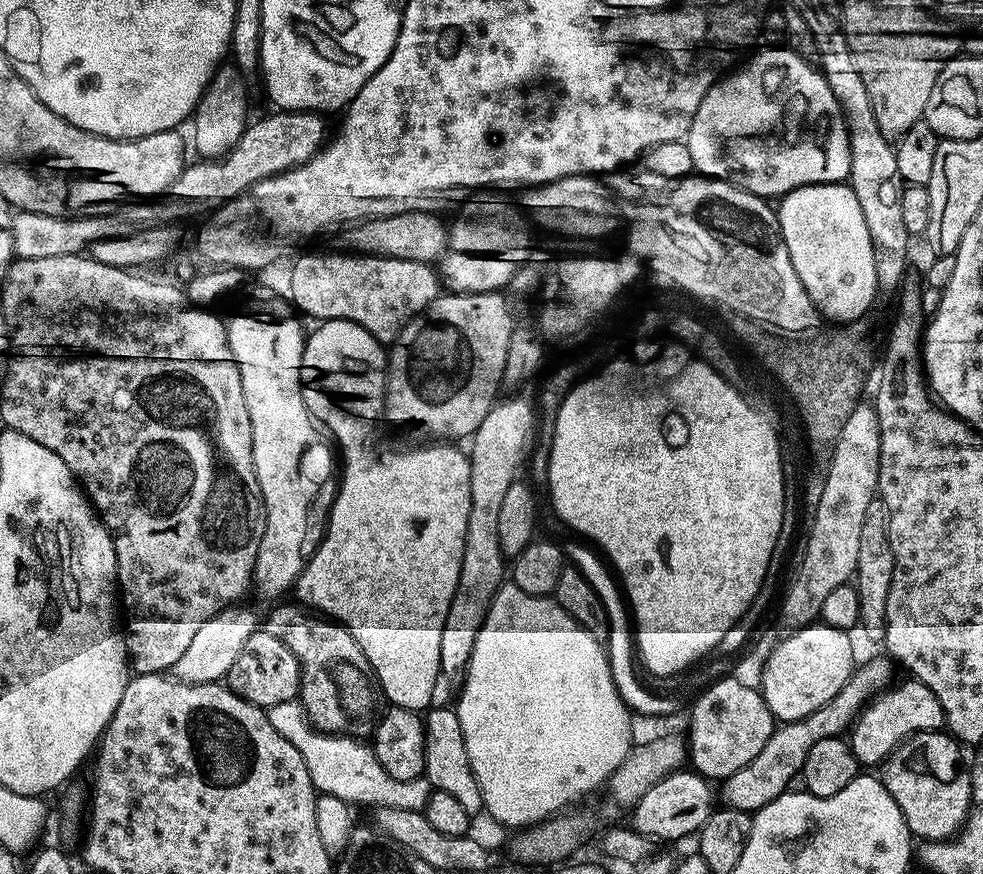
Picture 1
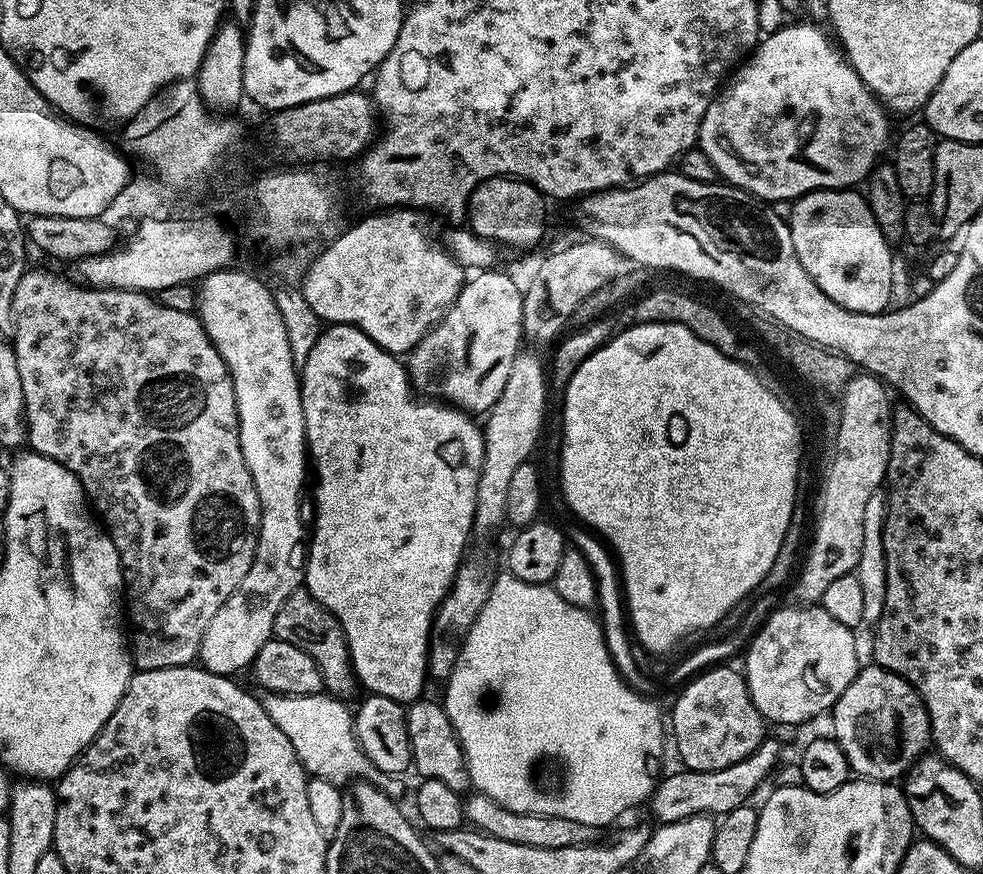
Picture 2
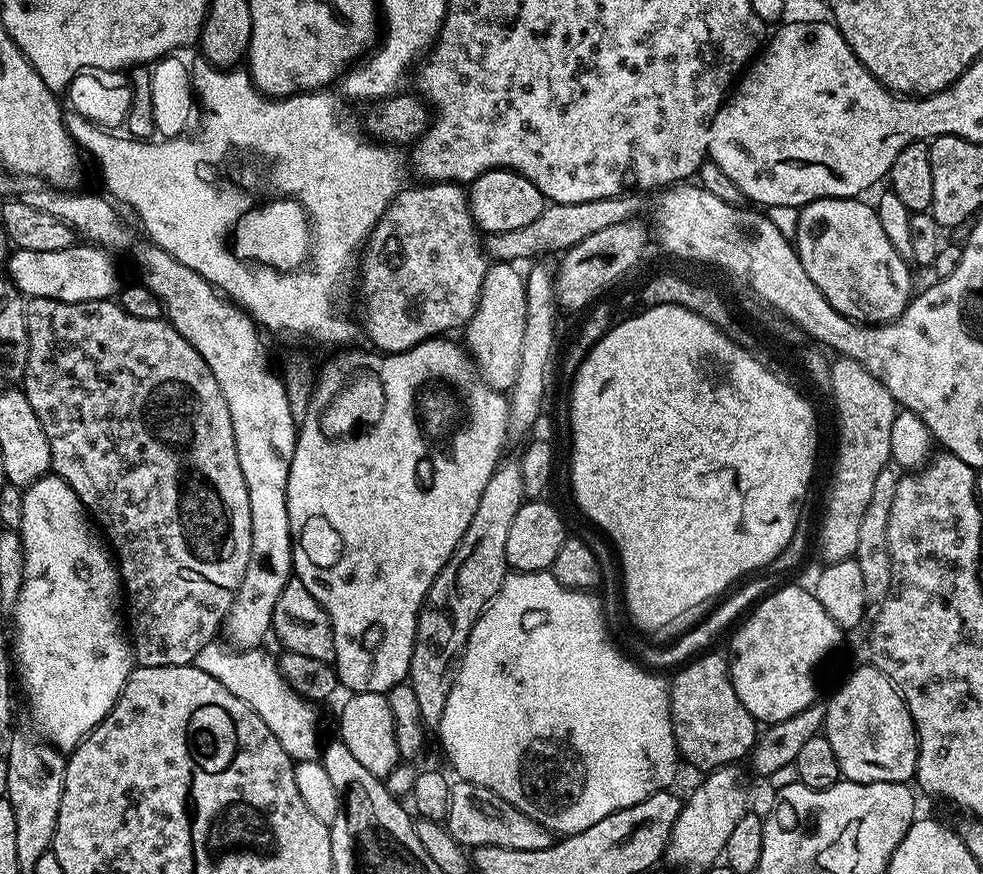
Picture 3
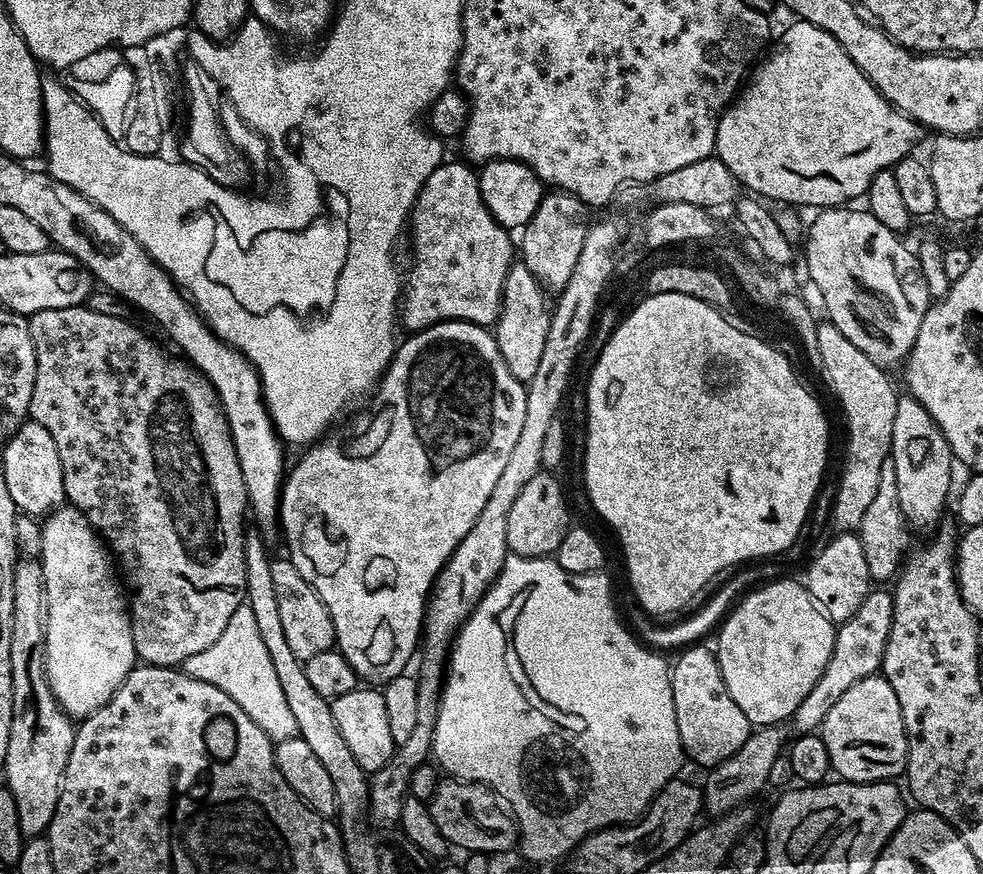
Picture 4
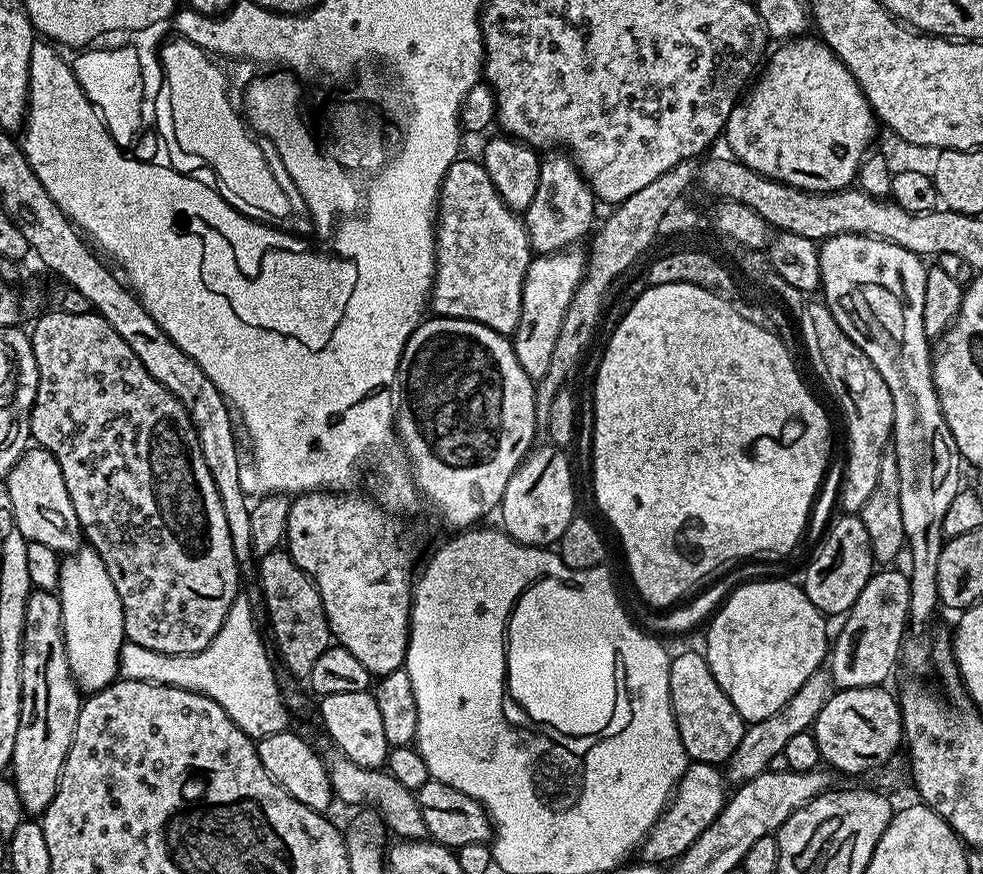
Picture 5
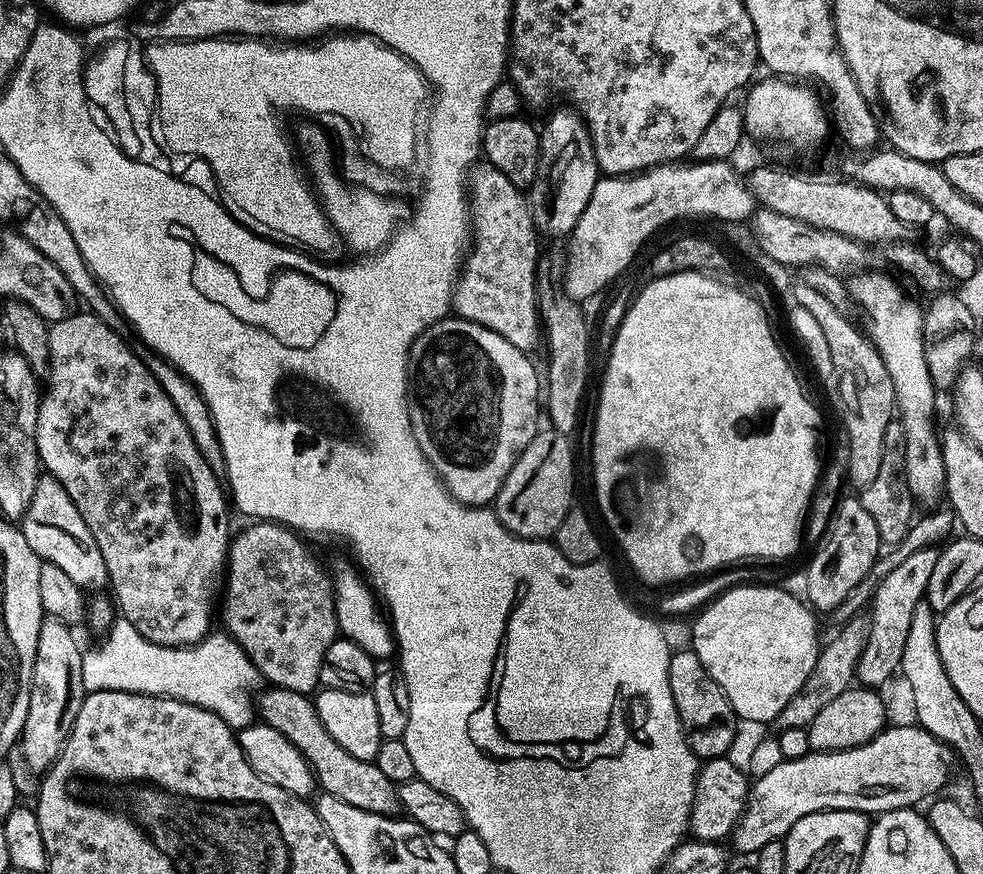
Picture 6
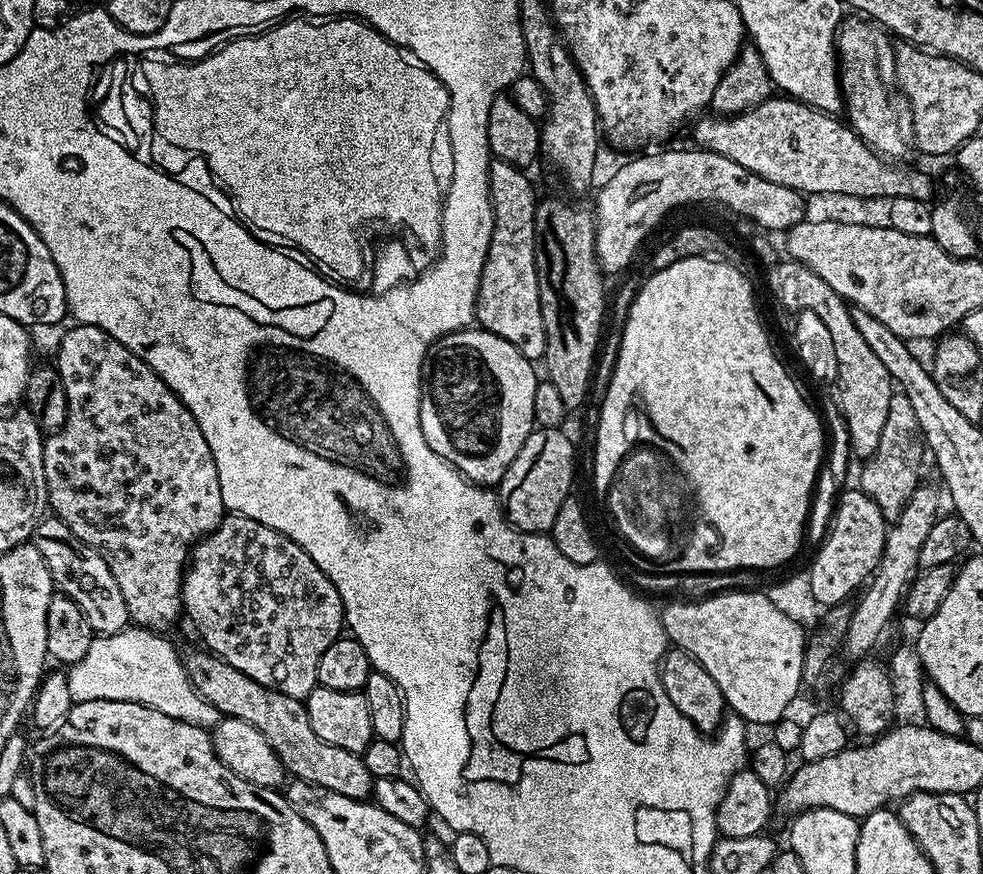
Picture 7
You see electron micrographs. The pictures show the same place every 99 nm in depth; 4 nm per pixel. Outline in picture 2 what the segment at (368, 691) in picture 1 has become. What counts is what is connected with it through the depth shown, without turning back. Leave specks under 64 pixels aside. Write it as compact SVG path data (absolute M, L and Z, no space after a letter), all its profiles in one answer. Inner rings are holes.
M307 587L297 588L286 602L282 602L282 610L274 618L272 627L275 639L290 642L298 646L298 650L306 650L314 662L318 662L318 670L322 670L324 687L337 698L349 698L358 689L358 681L354 671L354 657L348 653L348 639L336 617L331 616L315 598L308 593Z

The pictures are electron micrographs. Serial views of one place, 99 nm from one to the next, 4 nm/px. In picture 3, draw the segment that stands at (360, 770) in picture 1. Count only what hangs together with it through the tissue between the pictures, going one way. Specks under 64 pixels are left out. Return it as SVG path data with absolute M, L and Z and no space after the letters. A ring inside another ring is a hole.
M213 642L202 646L202 650L196 655L194 664L210 678L218 678L230 694L242 698L266 726L270 726L270 734L282 742L282 750L294 762L302 760L314 760L321 755L322 739L320 740L320 728L316 725L316 712L311 703L294 691L284 675L280 672L277 657L267 656L260 648L247 650L228 650L224 652L225 645Z

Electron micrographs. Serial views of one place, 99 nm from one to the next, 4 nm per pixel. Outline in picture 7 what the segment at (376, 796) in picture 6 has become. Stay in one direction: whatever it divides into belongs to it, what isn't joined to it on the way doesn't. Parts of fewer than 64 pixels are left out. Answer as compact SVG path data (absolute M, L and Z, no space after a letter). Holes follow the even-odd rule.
M207 650L199 651L183 657L184 669L198 695L217 708L221 717L233 716L242 722L250 722L254 730L262 730L262 736L274 746L274 752L284 763L285 773L308 784L334 790L334 794L342 794L346 798L367 801L373 795L374 777L370 770L366 770L363 755L322 742L322 738L314 734L314 726L310 726L308 705L304 700L290 698L290 694L262 686L254 682L254 678L242 674L242 670L234 670L234 666L220 657Z

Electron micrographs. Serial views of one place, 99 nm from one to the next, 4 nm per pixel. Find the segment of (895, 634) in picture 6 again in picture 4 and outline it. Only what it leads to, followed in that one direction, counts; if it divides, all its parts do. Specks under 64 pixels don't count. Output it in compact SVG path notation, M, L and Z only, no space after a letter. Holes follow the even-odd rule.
M872 590L862 602L862 606L858 606L858 610L854 610L854 614L850 614L850 618L836 628L834 650L830 654L830 662L826 662L826 670L822 670L822 678L818 678L818 682L814 682L814 690L810 690L810 694L806 694L806 698L802 698L802 706L798 706L798 710L791 718L791 727L796 727L797 733L816 732L823 725L826 714L830 714L834 702L838 702L838 698L842 698L842 694L846 694L846 690L850 690L850 686L854 686L854 682L862 682L862 678L870 678L881 671L880 663L886 654L886 638L890 638L893 618L894 602L891 591L876 592L876 590Z

